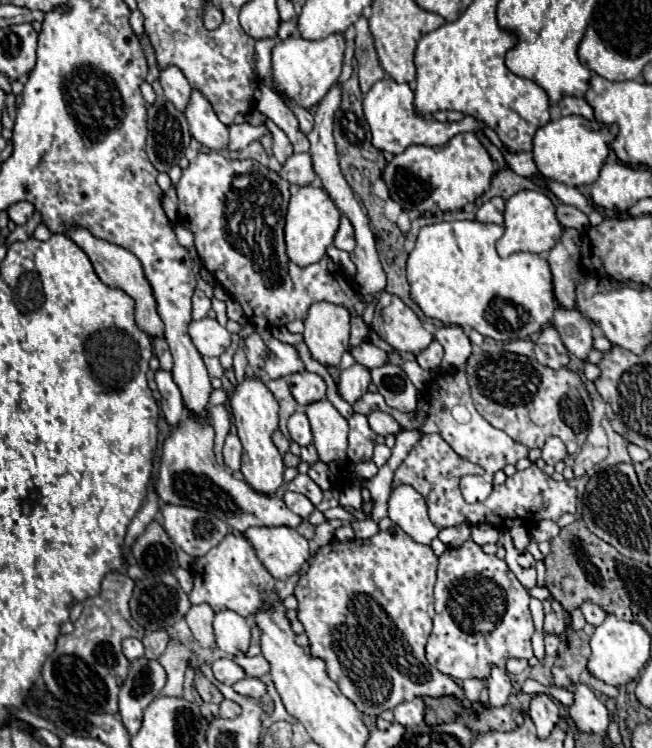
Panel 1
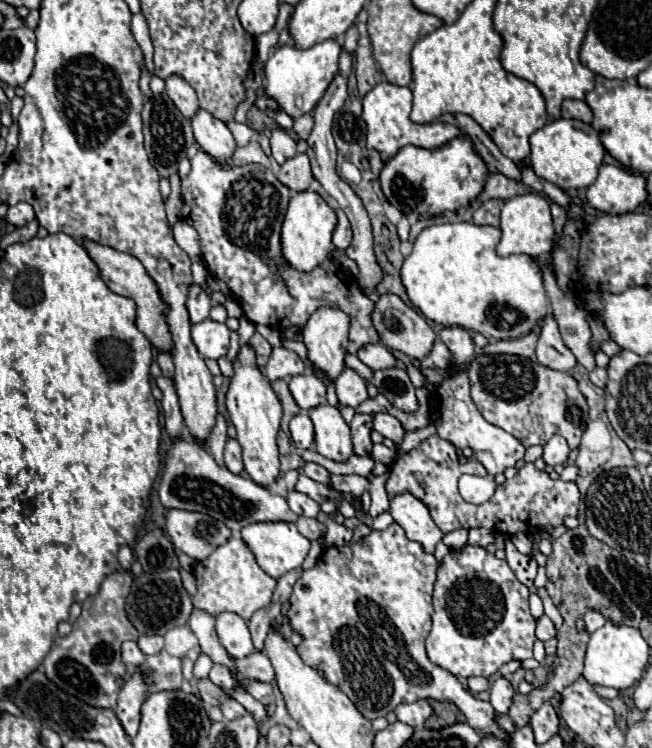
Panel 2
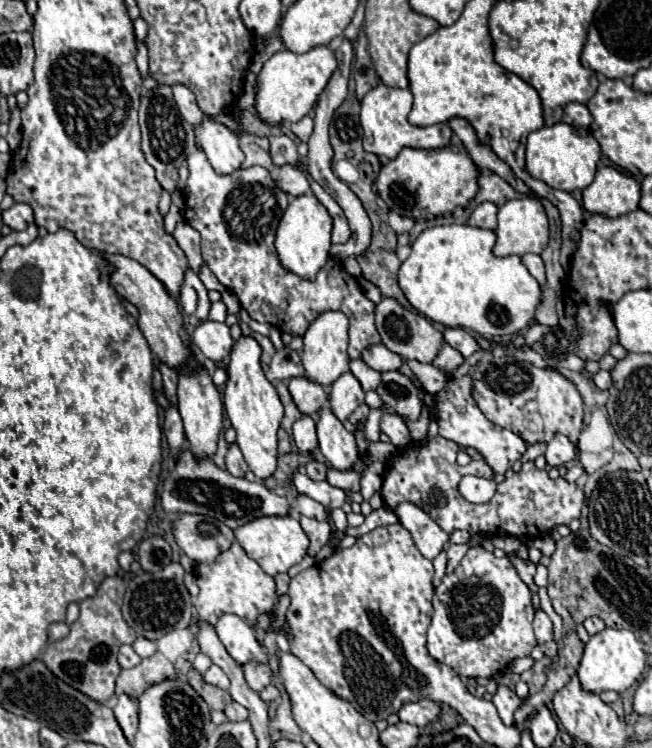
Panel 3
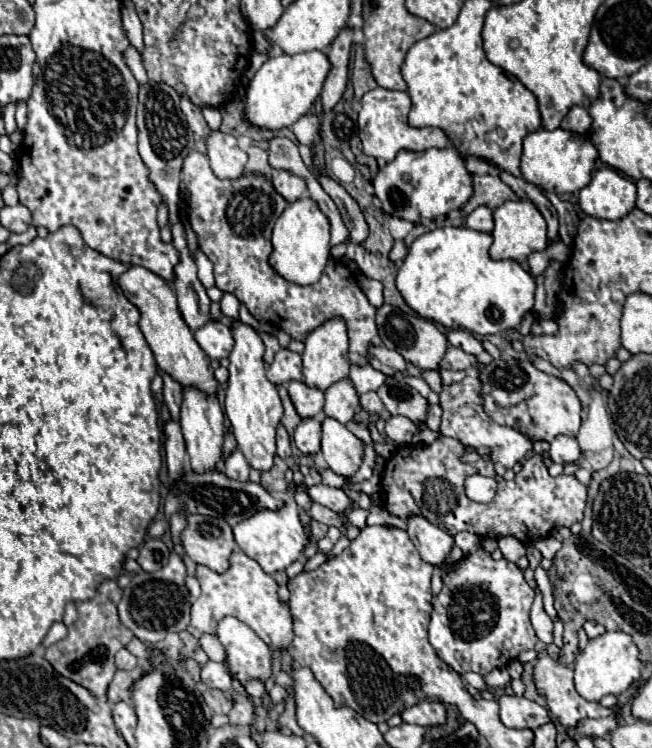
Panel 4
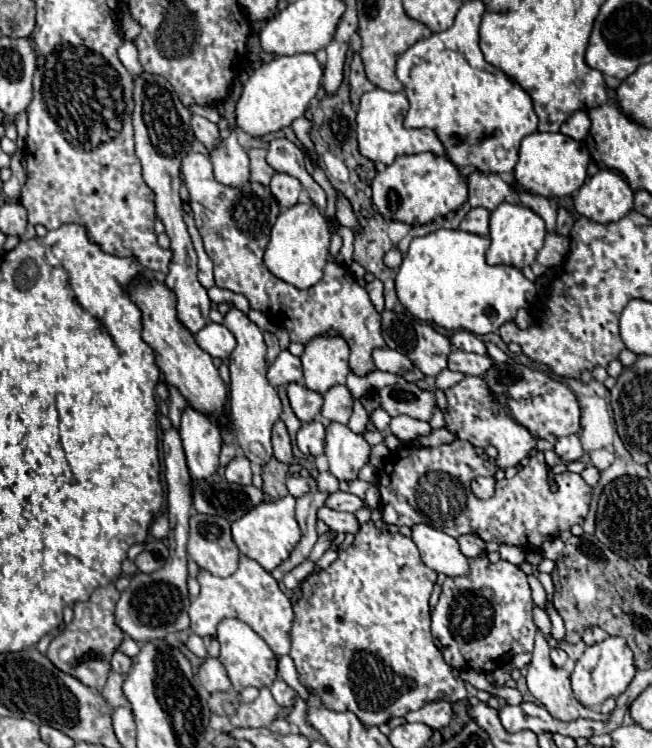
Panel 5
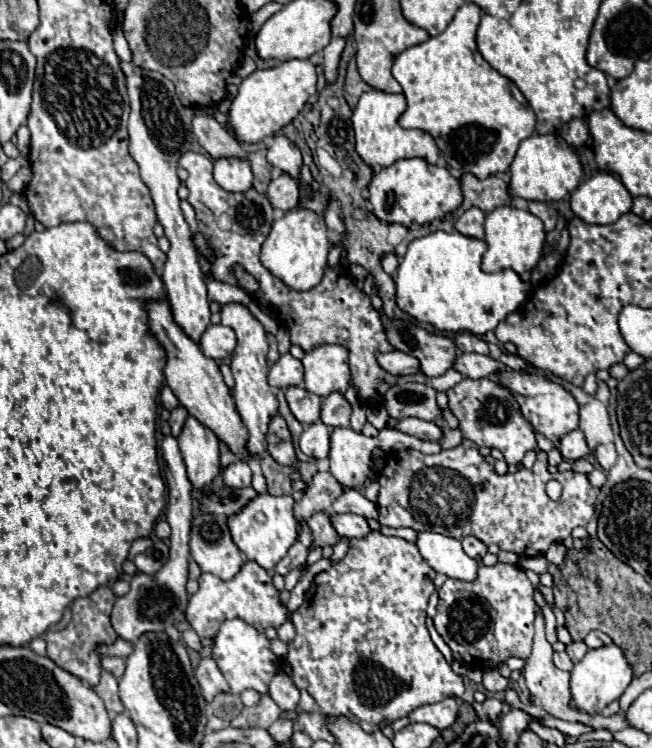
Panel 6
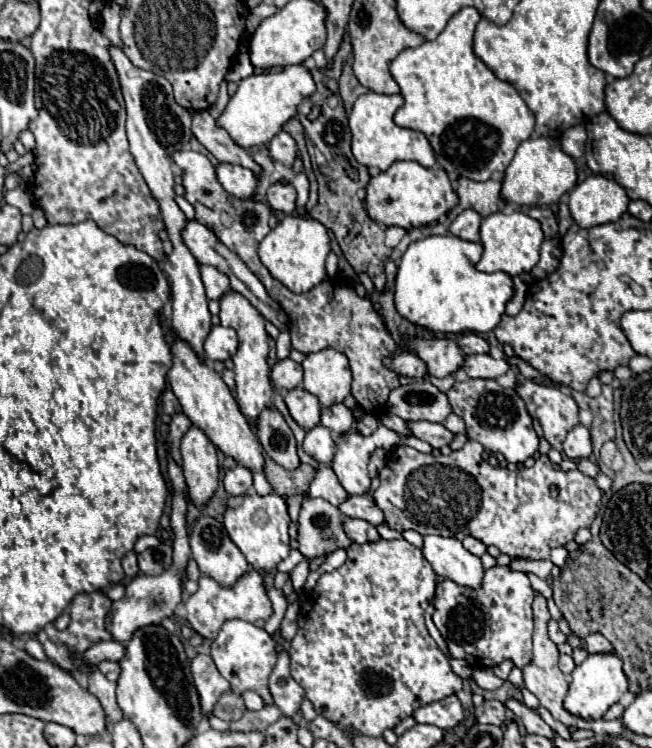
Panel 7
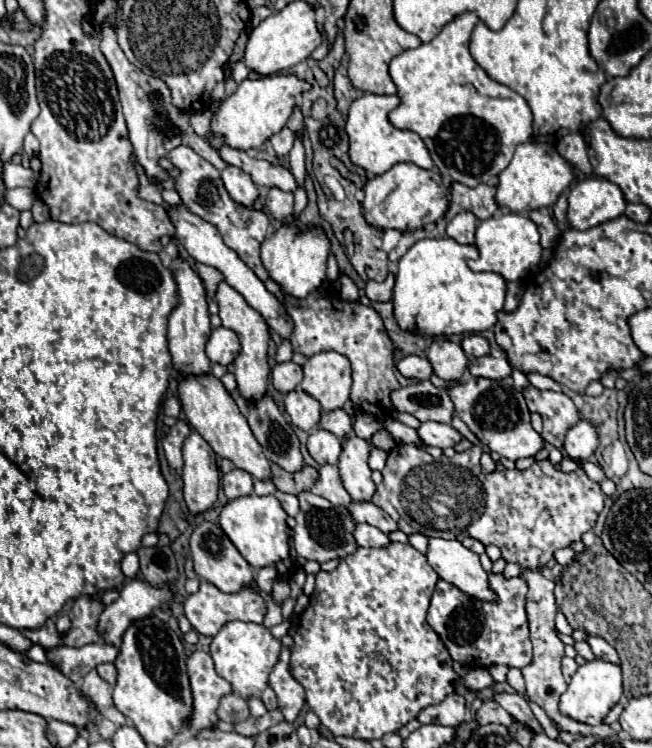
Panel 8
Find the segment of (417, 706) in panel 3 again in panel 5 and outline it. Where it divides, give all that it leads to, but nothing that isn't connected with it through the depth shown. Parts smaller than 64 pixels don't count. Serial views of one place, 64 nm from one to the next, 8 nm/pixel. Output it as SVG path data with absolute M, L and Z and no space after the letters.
M440 700L440 702L428 702L426 706L422 706L420 710L414 710L414 712L408 712L404 716L408 722L422 722L430 728L444 728L450 724L452 720L452 704L446 702L446 700Z

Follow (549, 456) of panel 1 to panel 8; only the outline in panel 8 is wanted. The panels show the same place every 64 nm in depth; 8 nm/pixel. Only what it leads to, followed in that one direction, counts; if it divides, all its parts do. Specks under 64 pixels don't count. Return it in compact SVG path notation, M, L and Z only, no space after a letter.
M580 420L574 428L568 430L564 440L564 450L572 460L584 462L594 454L594 450L598 448L598 442L600 440L594 424L588 420Z

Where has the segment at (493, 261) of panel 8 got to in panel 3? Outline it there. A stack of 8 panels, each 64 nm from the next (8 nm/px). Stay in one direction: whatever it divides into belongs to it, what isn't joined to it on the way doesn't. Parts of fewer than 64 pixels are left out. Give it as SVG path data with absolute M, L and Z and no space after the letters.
M522 196L516 200L508 200L498 208L498 228L496 228L496 244L492 248L494 256L524 256L528 252L542 254L548 244L548 218L544 206L534 196Z

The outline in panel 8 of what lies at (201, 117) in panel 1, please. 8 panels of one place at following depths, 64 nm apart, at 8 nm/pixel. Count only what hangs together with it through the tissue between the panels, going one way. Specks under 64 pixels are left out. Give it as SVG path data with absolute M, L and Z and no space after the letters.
M228 166L226 170L222 170L222 180L224 180L224 186L226 186L228 194L238 204L242 204L246 208L254 206L254 202L260 196L260 190L258 190L258 186L252 182L252 178L246 172L242 172L236 166Z

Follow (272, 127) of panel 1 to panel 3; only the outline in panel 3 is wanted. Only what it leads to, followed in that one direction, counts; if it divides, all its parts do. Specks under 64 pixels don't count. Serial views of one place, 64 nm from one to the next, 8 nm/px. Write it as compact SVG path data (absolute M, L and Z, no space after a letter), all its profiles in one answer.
M284 134L270 138L270 156L272 156L274 166L284 166L284 164L300 166L298 148L296 148L296 144L294 144L288 136L284 136Z

